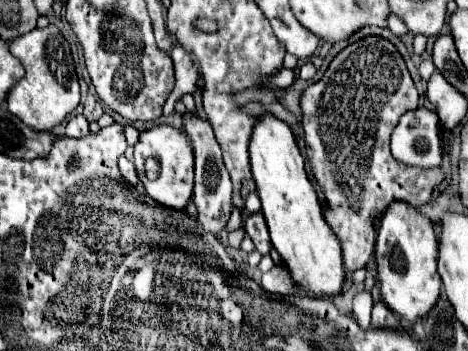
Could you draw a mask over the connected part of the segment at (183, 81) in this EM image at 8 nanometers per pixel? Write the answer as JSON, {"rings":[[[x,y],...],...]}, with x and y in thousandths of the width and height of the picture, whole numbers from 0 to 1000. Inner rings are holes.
{"rings":[[[370,120],[365,131],[365,165],[370,165],[370,182],[374,182],[374,251],[370,262],[361,268],[361,279],[355,285],[355,296],[348,305],[348,328],[361,330],[372,316],[374,291],[382,285],[387,268],[408,268],[417,251],[421,251],[421,188],[412,188],[412,171],[404,171],[404,154],[391,148],[391,137]]]}

